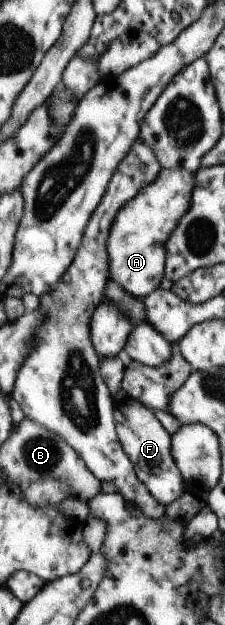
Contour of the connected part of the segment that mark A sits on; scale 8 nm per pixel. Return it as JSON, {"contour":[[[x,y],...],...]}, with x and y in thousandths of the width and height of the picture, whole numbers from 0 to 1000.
{"contour":[[[711,270],[702,282],[604,314],[551,323],[471,378],[480,445],[569,470],[636,478],[684,467],[724,445],[729,390],[782,355],[836,336],[858,278],[818,272]]]}

